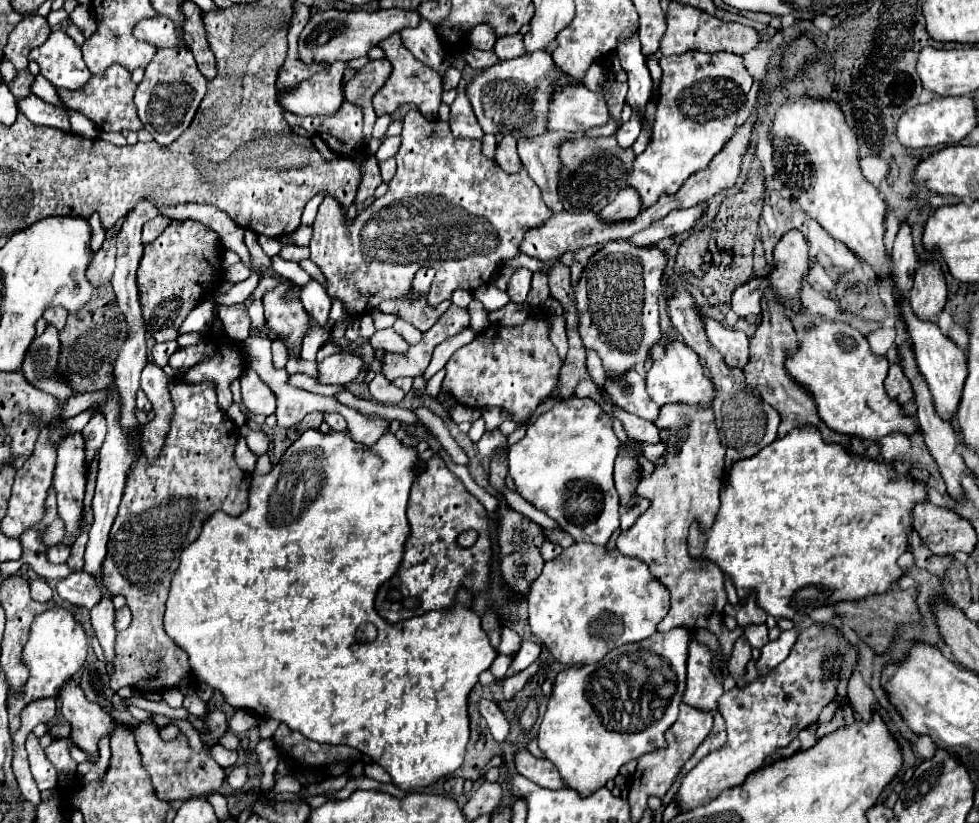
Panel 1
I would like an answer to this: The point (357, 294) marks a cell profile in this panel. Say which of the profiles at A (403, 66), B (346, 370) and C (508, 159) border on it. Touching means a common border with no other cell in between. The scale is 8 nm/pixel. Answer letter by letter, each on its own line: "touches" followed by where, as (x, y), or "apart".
A: touches (424, 114)
B: apart
C: touches (504, 170)

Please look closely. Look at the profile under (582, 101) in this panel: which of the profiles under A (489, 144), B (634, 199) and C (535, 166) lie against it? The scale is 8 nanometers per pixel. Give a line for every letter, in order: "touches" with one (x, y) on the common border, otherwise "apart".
A: apart
B: apart
C: touches (566, 131)

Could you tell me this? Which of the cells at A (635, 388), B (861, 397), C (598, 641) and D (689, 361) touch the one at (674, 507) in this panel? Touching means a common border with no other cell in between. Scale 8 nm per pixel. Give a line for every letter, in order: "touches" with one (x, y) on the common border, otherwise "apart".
A: touches (658, 414)
B: apart
C: touches (654, 577)
D: touches (687, 405)

